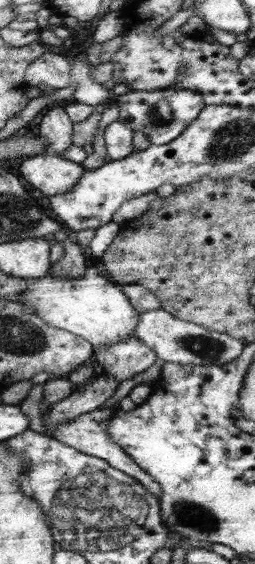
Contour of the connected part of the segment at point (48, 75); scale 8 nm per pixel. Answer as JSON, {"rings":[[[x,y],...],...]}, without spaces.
{"rings":[[[45,52],[35,62],[31,62],[25,73],[25,82],[31,86],[46,84],[51,88],[60,89],[70,86],[71,63],[65,55]]]}

